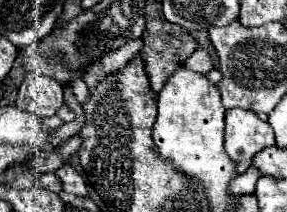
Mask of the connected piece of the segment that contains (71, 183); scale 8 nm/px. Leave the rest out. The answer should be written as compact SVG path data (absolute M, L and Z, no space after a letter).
M64 164L62 168L58 168L56 176L62 180L64 192L70 192L76 196L86 196L86 184L84 184L82 176L70 164Z

